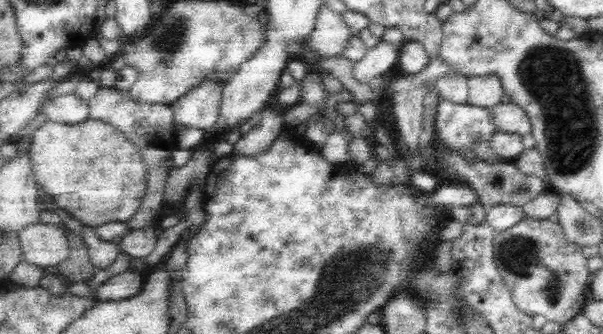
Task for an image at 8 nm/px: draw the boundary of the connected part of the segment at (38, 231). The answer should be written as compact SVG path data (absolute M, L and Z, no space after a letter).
M40 220L27 225L20 233L22 259L42 269L63 262L70 246L64 230Z

